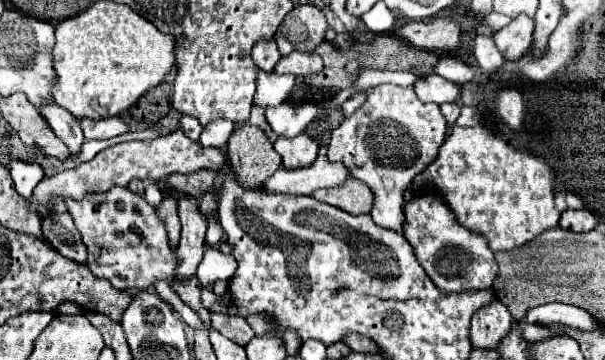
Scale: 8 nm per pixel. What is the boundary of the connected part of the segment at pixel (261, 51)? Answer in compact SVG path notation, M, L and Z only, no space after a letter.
M261 39L255 47L253 47L253 61L259 69L263 71L273 71L275 63L279 61L279 49L275 39Z

